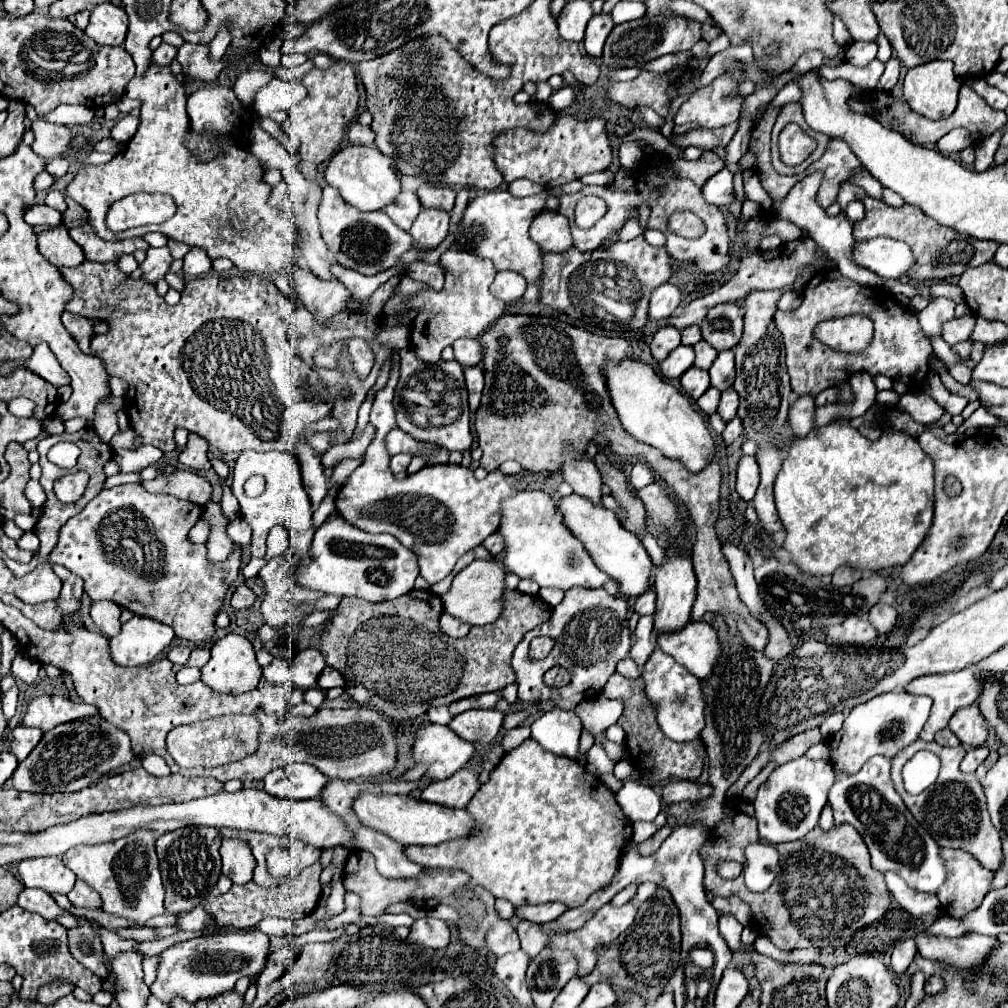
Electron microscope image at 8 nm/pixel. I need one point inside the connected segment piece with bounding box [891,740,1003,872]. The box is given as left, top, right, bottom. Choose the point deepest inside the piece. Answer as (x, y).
(953, 810)

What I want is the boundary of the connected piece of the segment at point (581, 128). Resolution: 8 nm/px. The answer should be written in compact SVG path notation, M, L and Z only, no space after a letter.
M559 116L549 132L539 134L525 128L513 128L493 140L493 162L505 182L527 178L541 186L561 186L569 180L577 180L581 174L605 170L611 158L611 144L601 118L575 120L571 116Z

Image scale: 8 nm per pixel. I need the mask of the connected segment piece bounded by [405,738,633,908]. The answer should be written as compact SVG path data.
M533 738L525 740L519 748L507 752L501 762L491 770L491 778L487 784L483 784L477 794L471 798L467 810L473 814L477 826L479 826L479 834L471 834L467 838L461 838L461 840L453 840L453 842L445 842L445 844L437 844L437 846L409 846L405 848L405 854L409 856L409 860L421 864L423 868L455 868L455 870L463 870L471 876L471 882L469 882L469 888L475 888L475 886L483 886L485 890L489 890L493 896L497 898L505 898L509 900L511 904L515 906L523 906L523 904L545 904L545 902L563 902L567 904L569 908L575 908L575 906L581 906L595 890L607 886L611 882L611 878L617 874L619 870L619 860L621 860L621 854L625 850L625 846L631 842L631 836L633 836L633 824L631 820L621 812L617 800L615 800L615 794L593 774L585 772L585 768L575 762L573 758L567 758L567 756L555 756L551 752L545 752Z

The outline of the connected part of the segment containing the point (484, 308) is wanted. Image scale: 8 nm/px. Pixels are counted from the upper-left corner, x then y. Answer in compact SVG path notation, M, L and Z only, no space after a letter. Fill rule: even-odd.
M449 248L441 256L439 264L445 270L445 288L441 292L427 288L411 300L411 308L419 312L413 320L411 344L417 356L431 364L441 358L441 350L445 346L451 346L461 336L477 338L505 312L505 302L497 300L489 292L489 286L495 278L491 260L481 260L479 256L471 256L471 252L457 252L457 248Z

